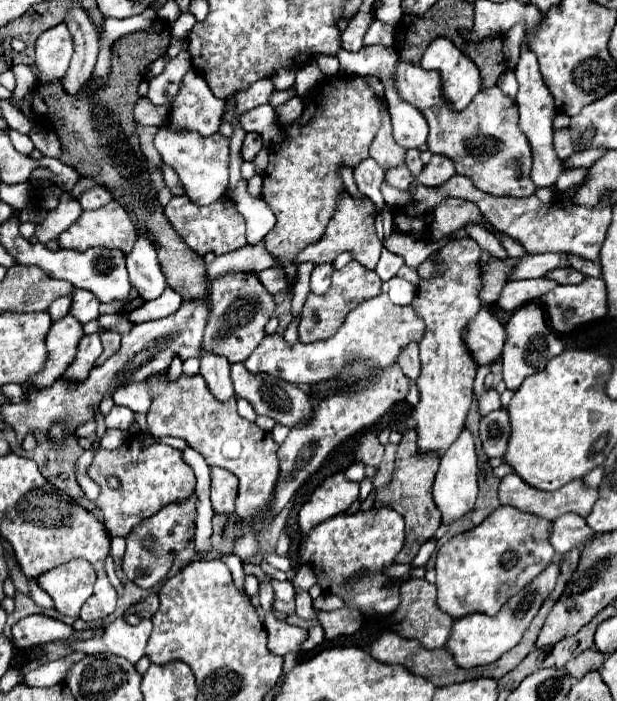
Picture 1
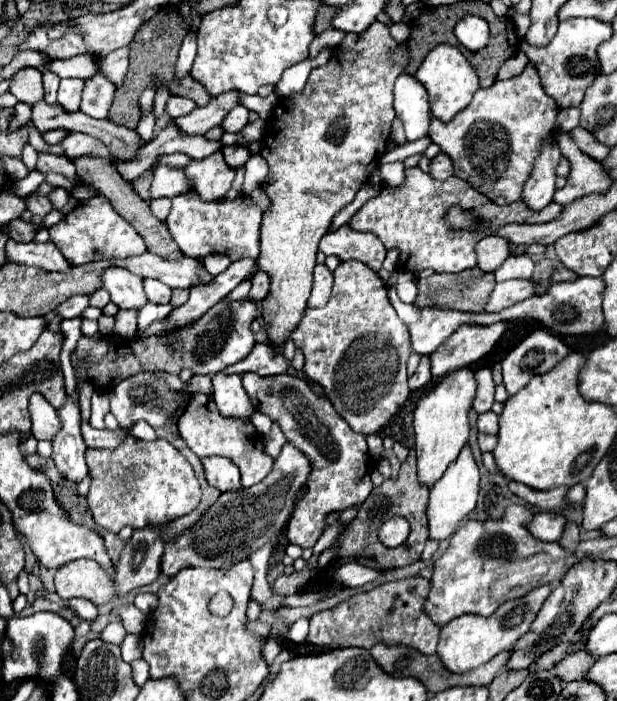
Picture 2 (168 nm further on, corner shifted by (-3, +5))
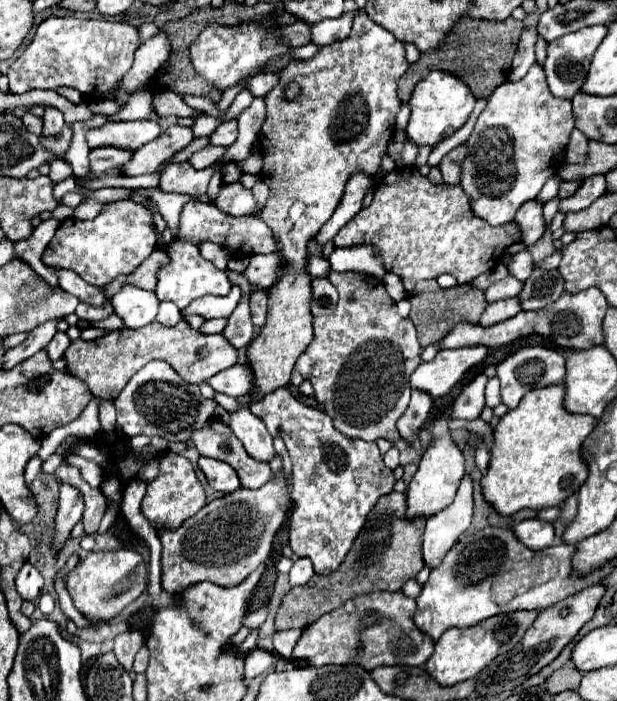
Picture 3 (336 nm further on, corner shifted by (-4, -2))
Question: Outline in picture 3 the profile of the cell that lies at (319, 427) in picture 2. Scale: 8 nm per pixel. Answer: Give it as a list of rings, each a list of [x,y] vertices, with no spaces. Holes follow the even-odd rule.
[[[277,389],[249,405],[273,437],[281,437],[293,461],[289,545],[297,557],[309,557],[315,573],[331,575],[349,553],[379,497],[393,491],[395,475],[385,469],[375,441],[353,441],[333,427],[325,411],[297,401],[289,389]]]

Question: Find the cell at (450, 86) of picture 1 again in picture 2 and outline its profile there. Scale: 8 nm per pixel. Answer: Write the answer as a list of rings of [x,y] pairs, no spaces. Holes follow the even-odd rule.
[[[438,44],[438,48],[434,48],[426,56],[426,60],[416,72],[416,80],[420,80],[428,90],[432,116],[440,120],[452,120],[454,114],[458,114],[470,104],[474,92],[480,88],[478,74],[474,72],[474,68],[470,68],[470,62],[462,56],[462,52],[456,46],[450,44]]]

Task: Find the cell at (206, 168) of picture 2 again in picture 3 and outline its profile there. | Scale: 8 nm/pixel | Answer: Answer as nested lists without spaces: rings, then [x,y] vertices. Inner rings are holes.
[[[231,183],[231,185],[223,185],[219,191],[219,197],[215,199],[215,205],[233,217],[239,215],[255,215],[259,211],[257,199],[253,197],[251,189],[241,187],[241,183]]]

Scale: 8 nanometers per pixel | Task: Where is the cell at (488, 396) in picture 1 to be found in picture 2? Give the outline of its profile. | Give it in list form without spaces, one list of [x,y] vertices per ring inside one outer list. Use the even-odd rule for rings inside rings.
[[[480,368],[476,370],[476,382],[478,382],[478,390],[476,390],[476,396],[474,396],[474,404],[472,408],[482,414],[482,412],[488,412],[494,404],[494,380],[492,380],[492,374],[490,374],[490,368]]]

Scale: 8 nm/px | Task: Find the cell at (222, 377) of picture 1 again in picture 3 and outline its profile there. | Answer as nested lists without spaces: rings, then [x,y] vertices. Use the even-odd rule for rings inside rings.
[[[241,403],[239,411],[231,413],[231,431],[241,439],[253,459],[269,463],[275,457],[273,437],[269,435],[263,421],[259,421],[245,403]]]

